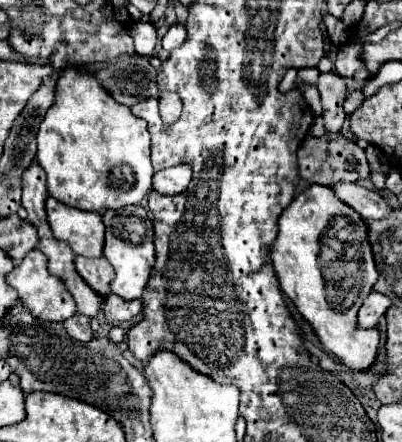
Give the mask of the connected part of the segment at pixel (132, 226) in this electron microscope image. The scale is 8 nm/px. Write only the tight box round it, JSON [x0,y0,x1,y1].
[102,209,154,299]

